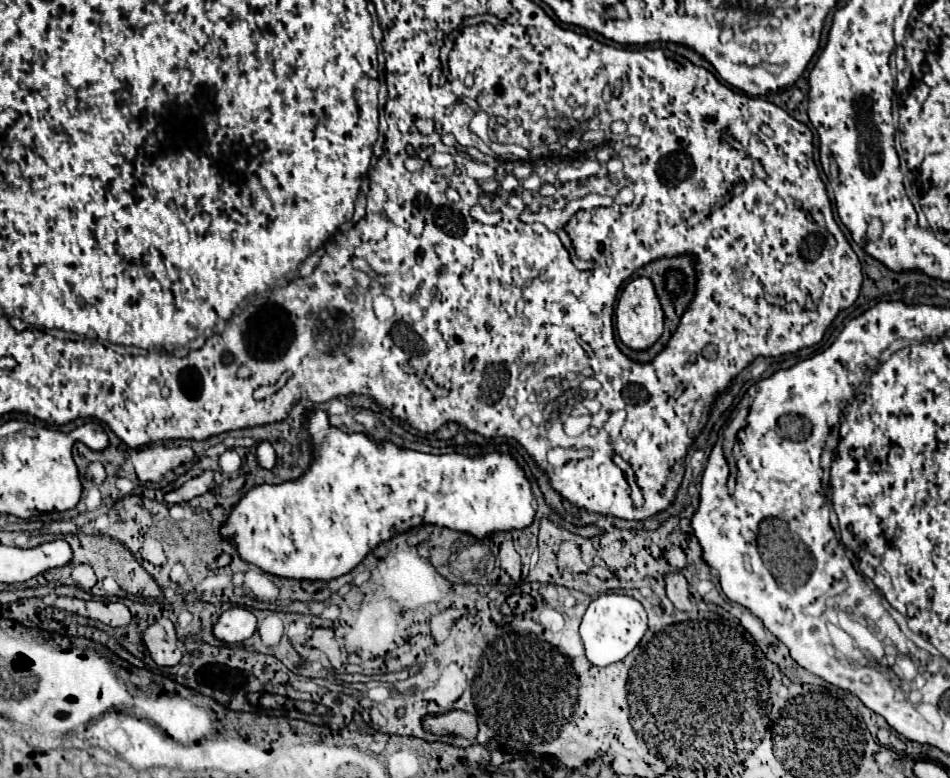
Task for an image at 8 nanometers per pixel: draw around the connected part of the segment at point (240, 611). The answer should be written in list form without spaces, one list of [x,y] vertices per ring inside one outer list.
[[[233,606],[227,612],[223,612],[213,628],[215,636],[227,644],[241,644],[243,640],[251,638],[257,630],[257,620],[251,610]]]

